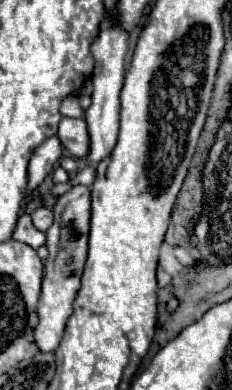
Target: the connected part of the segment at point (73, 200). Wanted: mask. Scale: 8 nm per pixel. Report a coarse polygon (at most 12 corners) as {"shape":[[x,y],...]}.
{"shape":[[91,188],[53,206],[35,340],[53,352],[87,260]]}

